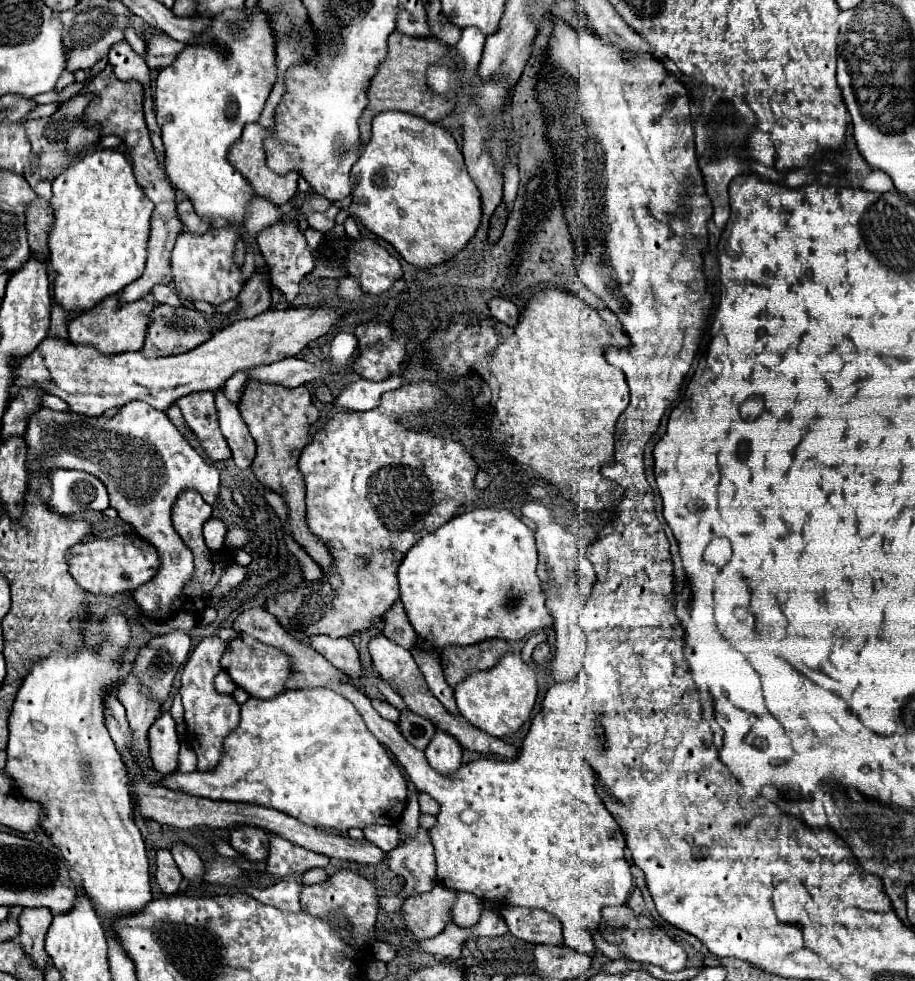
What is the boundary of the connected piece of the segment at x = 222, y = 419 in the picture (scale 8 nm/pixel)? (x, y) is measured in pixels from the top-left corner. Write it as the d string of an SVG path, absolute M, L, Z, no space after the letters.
M221 386L215 392L219 426L221 426L221 432L233 452L233 460L235 460L237 468L249 468L255 458L255 442L247 430L245 420L239 414L237 404L231 404L223 390L225 390L225 386Z

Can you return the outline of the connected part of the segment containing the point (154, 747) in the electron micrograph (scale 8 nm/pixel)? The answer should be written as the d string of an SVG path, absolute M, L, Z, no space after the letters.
M163 712L149 730L149 746L151 760L159 774L173 774L177 770L177 754L179 754L179 738L175 730L175 722L169 712Z

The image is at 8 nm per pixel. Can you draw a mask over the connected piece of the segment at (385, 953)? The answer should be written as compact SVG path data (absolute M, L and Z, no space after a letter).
M375 942L373 944L373 952L375 952L375 958L383 960L383 962L389 962L389 960L395 958L395 950L385 942Z

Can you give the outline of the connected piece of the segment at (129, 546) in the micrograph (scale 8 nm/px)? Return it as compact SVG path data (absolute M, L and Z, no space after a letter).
M113 536L111 540L91 540L75 544L69 550L69 570L73 580L91 594L119 594L131 592L141 584L149 582L159 568L159 556L151 544L139 536Z

